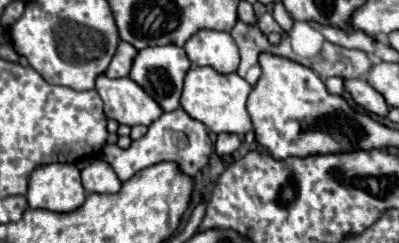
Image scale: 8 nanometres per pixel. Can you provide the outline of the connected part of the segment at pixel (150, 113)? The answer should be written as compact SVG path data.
M98 76L98 80L96 80L96 92L104 100L104 114L108 118L116 120L118 124L126 124L126 126L144 124L144 126L150 126L162 114L162 108L158 106L158 102L152 96L148 96L130 78L116 78L116 80L112 80L112 78L106 78L106 76Z

